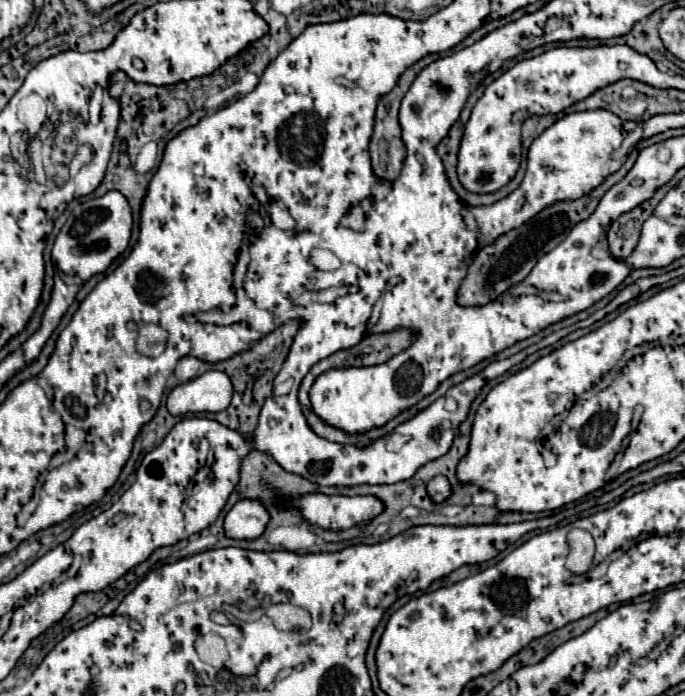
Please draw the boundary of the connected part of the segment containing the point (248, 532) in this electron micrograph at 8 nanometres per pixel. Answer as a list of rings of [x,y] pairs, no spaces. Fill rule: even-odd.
[[[239,500],[225,516],[225,532],[231,538],[259,538],[269,522],[269,514],[261,502]]]

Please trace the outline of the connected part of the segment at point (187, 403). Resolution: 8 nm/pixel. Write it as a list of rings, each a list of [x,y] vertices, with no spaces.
[[[217,370],[205,372],[185,384],[179,384],[167,398],[167,408],[173,416],[187,412],[221,412],[229,406],[233,386],[227,374]]]

